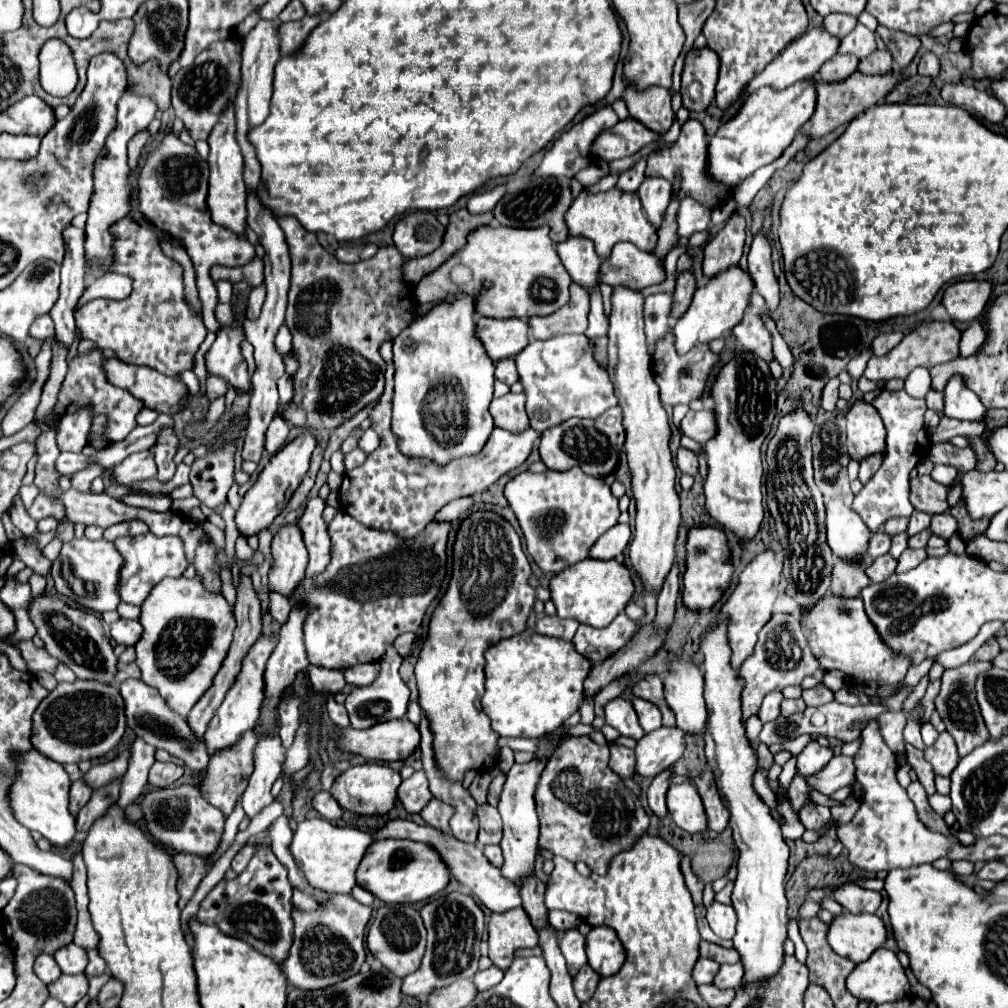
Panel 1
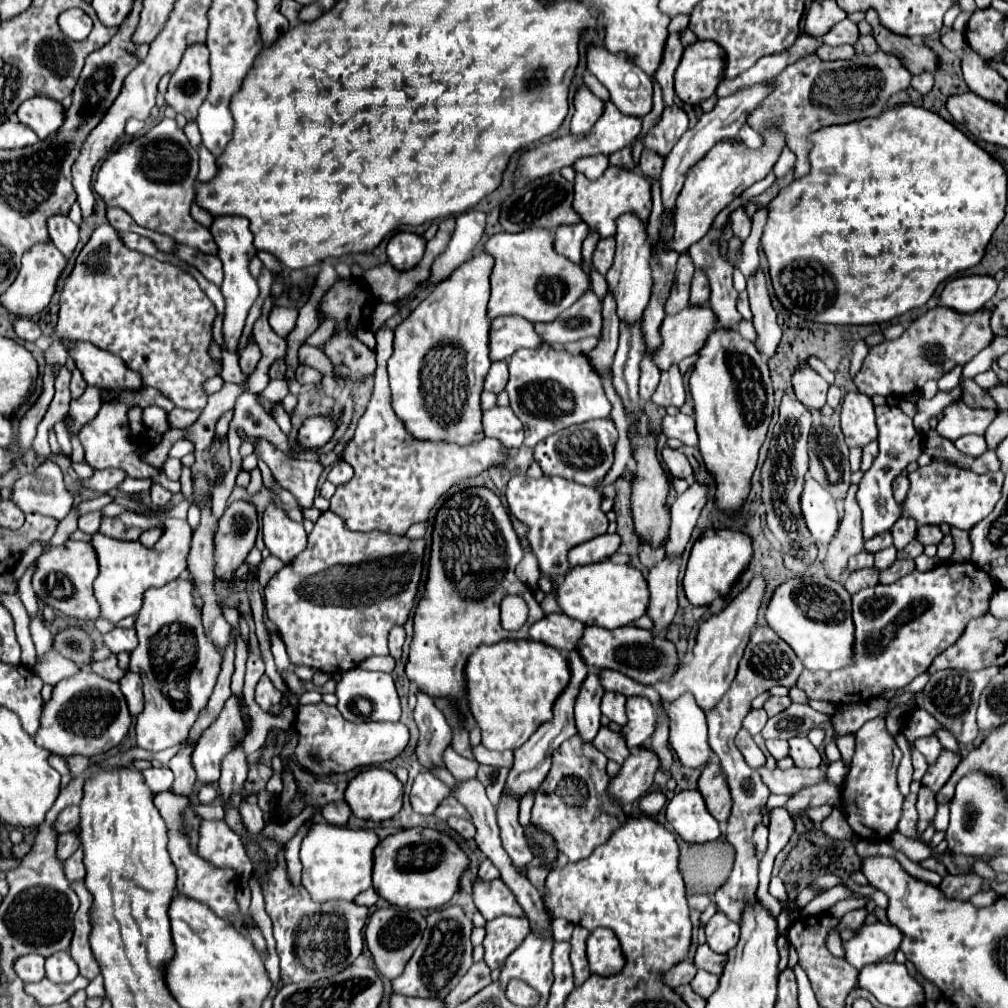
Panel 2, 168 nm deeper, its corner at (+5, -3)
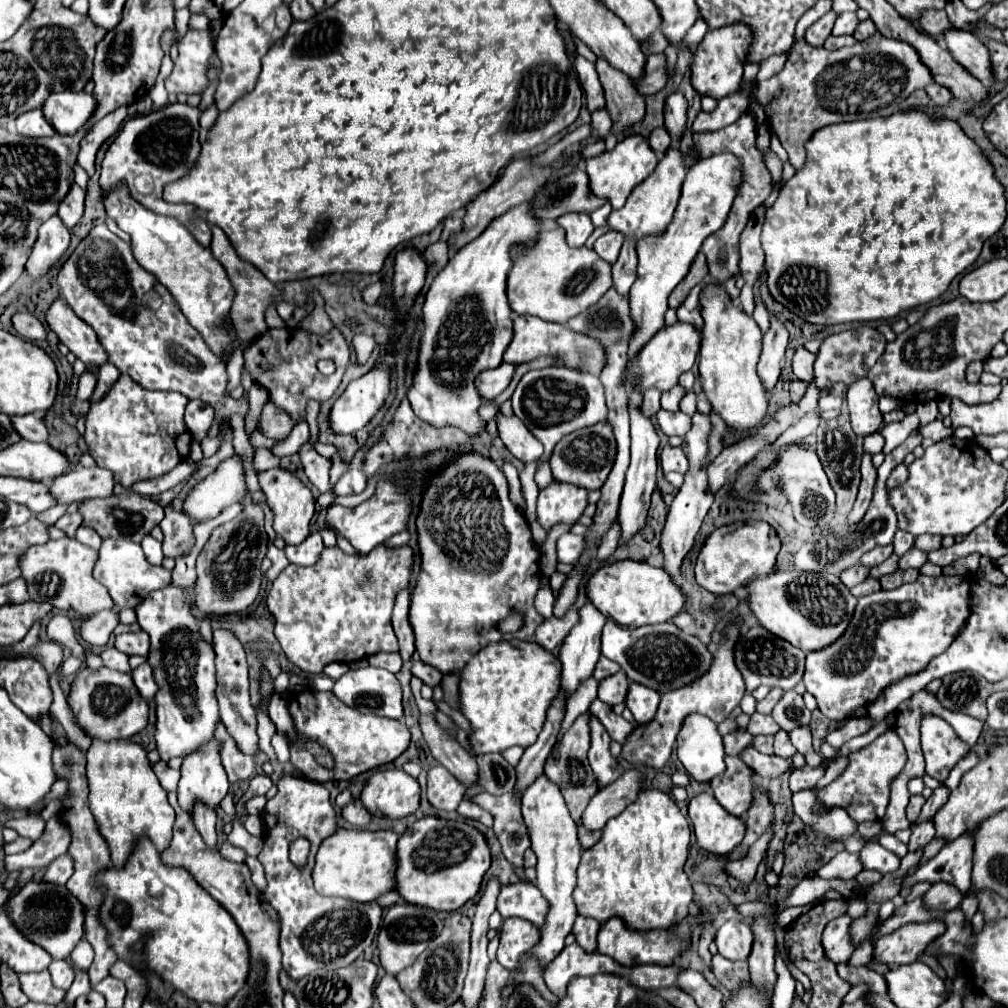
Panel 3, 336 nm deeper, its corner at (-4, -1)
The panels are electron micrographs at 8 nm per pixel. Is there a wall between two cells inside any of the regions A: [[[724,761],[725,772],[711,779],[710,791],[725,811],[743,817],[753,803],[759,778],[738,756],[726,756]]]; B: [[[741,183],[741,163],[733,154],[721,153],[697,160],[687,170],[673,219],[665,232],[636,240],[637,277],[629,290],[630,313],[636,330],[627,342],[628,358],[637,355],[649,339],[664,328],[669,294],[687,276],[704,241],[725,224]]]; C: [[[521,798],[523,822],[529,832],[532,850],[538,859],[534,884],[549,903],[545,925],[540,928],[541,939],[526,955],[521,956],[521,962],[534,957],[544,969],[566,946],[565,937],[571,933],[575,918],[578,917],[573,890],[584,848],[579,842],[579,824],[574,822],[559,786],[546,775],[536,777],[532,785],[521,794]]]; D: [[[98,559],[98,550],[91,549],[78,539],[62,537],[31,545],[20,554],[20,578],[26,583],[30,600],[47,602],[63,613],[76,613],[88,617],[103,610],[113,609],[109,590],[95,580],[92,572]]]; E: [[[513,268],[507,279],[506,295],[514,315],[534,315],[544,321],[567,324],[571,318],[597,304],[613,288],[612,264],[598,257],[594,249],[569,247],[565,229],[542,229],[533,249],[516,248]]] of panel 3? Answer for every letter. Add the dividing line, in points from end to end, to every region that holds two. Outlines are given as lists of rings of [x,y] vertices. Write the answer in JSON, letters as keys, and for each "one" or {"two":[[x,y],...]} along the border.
{"A":"one","B":"one","C":"one","D":"one","E":"one"}

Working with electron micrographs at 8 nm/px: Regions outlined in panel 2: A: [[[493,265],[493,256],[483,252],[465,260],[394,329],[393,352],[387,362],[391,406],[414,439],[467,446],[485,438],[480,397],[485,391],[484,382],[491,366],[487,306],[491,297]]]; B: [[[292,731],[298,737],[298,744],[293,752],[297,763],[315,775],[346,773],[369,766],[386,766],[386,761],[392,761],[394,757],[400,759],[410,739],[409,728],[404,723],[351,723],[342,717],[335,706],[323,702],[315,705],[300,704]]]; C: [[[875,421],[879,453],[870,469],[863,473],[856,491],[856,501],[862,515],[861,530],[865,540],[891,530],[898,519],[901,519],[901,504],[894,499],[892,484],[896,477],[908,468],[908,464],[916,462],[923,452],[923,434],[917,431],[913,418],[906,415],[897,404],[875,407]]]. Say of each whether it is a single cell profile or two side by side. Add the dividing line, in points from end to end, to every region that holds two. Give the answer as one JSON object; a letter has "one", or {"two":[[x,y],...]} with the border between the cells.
{"A":"one","B":"one","C":"one"}

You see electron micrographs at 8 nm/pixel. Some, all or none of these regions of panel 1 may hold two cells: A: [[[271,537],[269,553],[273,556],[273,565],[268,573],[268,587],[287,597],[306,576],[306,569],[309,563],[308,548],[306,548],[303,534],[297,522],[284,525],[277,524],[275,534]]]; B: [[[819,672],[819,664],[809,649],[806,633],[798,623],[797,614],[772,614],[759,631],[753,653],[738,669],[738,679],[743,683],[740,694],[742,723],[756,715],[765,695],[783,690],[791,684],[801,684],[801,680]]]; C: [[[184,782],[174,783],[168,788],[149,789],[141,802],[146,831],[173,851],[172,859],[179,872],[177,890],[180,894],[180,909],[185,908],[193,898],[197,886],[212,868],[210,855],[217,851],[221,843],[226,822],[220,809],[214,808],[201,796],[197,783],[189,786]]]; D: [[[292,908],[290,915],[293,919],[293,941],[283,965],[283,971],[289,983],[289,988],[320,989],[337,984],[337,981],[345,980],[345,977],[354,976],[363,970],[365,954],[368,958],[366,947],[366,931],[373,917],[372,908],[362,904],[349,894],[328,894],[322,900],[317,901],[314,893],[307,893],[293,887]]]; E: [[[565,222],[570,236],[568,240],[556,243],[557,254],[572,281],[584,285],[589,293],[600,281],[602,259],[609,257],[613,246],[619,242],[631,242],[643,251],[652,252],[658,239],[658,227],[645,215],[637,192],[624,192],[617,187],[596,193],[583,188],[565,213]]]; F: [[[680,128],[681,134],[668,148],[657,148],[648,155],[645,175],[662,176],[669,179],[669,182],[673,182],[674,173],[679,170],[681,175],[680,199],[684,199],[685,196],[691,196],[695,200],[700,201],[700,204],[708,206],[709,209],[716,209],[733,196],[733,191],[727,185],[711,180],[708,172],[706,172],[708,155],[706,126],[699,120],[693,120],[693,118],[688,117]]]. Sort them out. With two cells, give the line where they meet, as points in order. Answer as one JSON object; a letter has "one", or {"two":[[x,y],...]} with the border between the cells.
{"A":"one","B":"one","C":{"two":[[173,852],[188,852],[209,856]]},"D":{"two":[[317,901],[314,908],[309,911],[295,907]]},"E":{"two":[[570,235],[583,235],[587,237],[592,242],[594,251],[601,259]]},"F":"one"}

